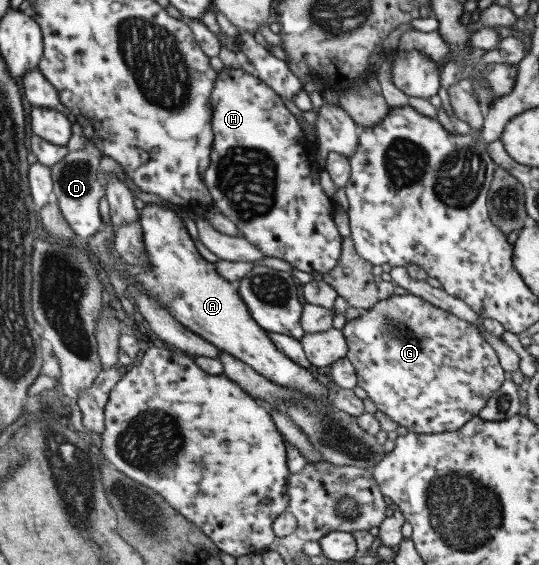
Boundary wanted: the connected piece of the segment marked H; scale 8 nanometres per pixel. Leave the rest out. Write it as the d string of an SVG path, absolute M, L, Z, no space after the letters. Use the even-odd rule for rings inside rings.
M237 63L216 72L210 99L212 151L202 174L213 207L234 223L239 235L257 247L261 255L282 259L304 273L328 273L339 262L341 237L332 220L335 206L318 184L321 166L315 163L314 145L305 139L281 97L251 69Z

